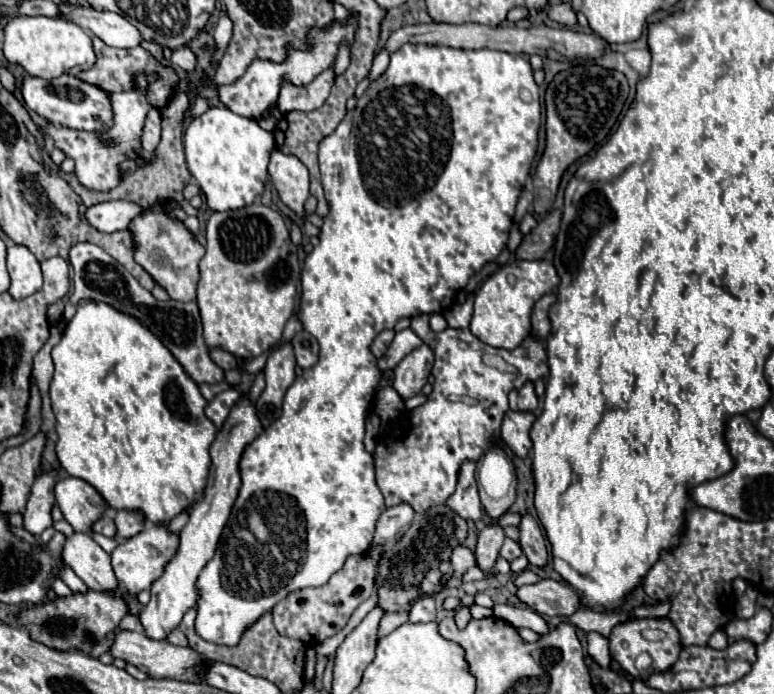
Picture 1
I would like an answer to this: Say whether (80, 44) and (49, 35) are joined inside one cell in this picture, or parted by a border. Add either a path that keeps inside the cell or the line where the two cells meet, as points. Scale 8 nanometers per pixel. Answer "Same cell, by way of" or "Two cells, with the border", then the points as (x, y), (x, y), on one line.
Same cell, by way of (64, 40)

